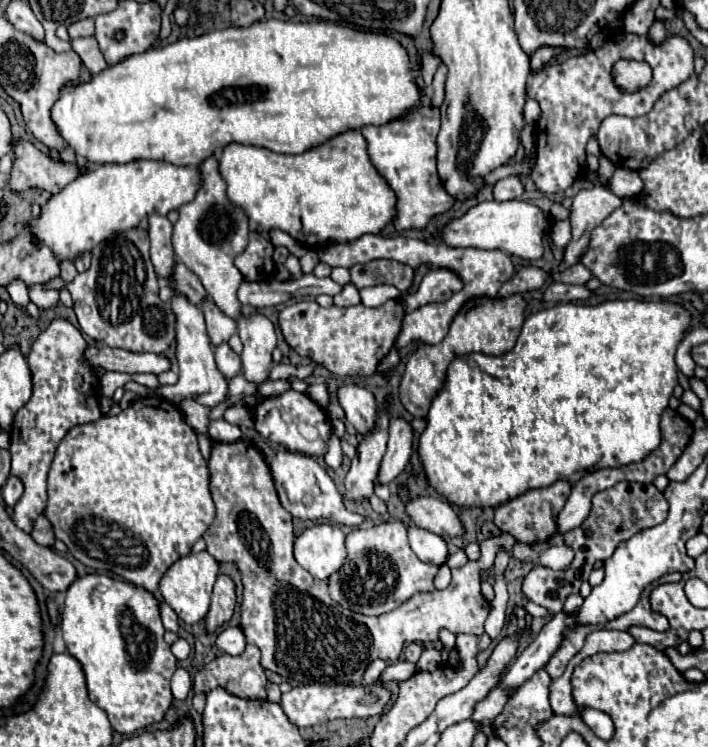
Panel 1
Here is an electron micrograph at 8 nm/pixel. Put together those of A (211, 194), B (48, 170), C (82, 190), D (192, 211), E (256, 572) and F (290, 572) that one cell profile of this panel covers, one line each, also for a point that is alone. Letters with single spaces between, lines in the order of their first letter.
A D
B
C
E F

